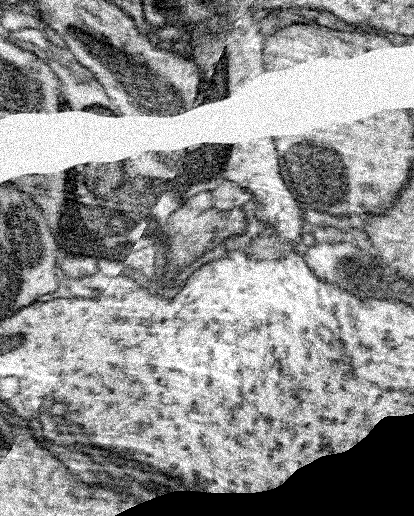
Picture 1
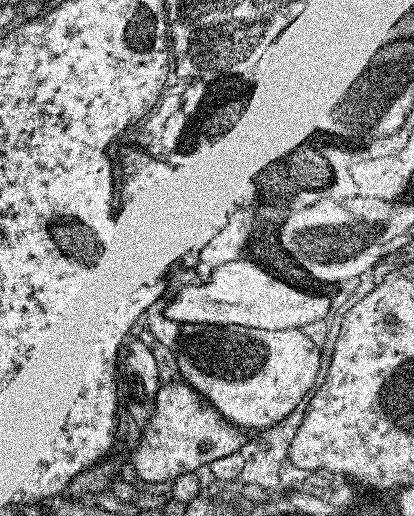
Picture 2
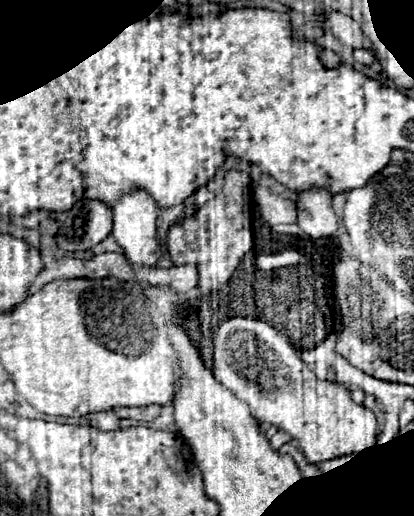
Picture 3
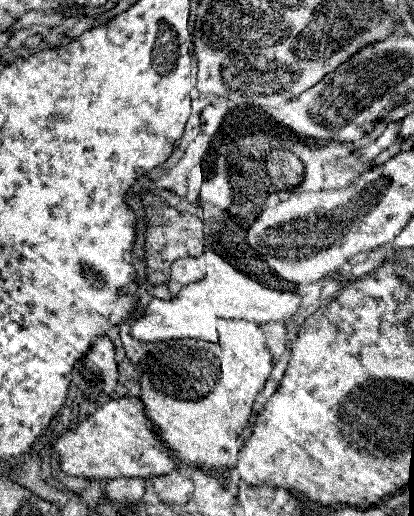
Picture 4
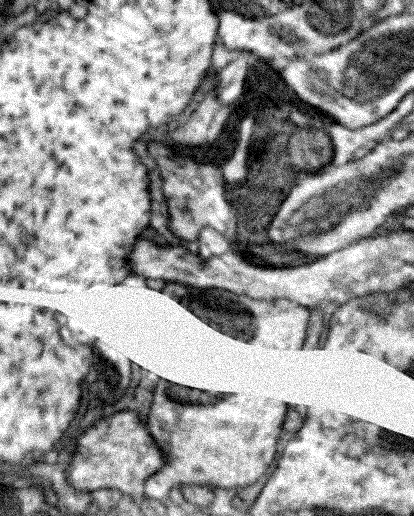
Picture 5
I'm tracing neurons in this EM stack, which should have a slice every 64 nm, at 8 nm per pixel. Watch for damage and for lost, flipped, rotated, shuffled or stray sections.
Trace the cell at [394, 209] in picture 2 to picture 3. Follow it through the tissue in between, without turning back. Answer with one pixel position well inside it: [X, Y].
[253, 361]

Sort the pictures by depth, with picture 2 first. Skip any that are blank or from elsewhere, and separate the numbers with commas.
2, 4, 1, 5, 3

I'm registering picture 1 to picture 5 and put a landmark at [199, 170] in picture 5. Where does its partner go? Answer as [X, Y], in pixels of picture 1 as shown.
[174, 240]

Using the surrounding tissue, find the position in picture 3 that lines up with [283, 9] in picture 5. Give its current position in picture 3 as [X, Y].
[401, 242]

